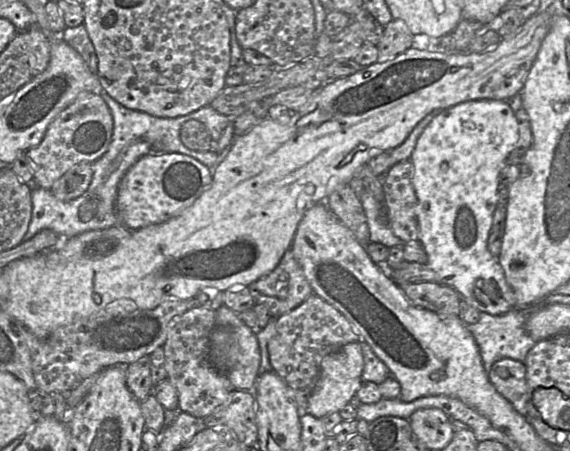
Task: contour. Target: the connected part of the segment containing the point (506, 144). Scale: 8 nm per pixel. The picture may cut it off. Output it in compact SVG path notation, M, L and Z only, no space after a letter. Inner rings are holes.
M468 100L441 110L419 136L410 158L414 166L413 186L417 197L418 239L428 256L428 266L440 276L440 282L438 283L453 287L460 297L465 299L471 306L480 312L486 312L491 315L501 315L516 308L515 294L505 279L503 268L499 264L498 258L489 252L487 242L493 222L493 214L498 203L499 176L509 154L515 148L517 141L518 123L516 116L505 100Z

